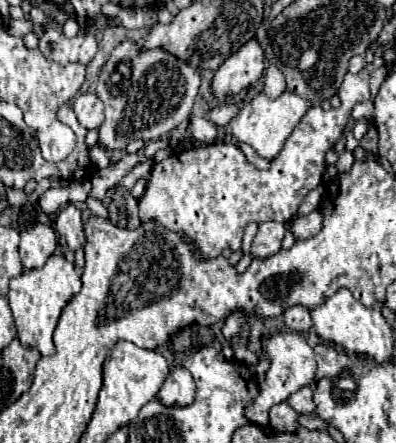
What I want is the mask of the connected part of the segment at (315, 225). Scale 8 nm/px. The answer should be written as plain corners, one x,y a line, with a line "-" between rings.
318,210
306,214
306,216
296,216
290,224
290,232
294,238
310,238
322,228
322,214

